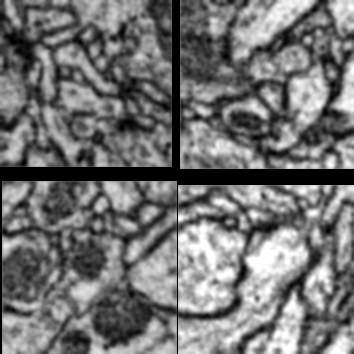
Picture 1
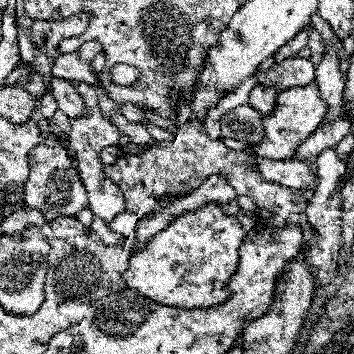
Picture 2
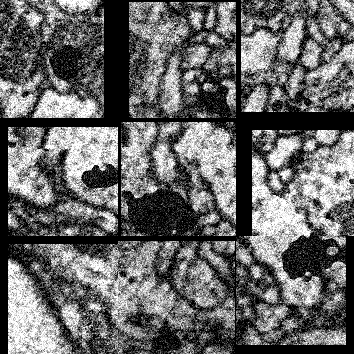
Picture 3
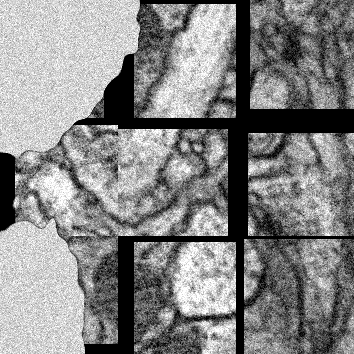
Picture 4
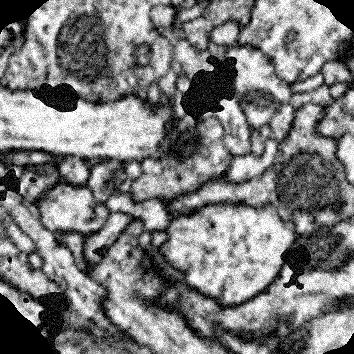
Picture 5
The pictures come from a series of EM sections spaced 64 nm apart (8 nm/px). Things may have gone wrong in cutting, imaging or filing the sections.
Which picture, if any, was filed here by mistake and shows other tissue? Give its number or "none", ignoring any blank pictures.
none

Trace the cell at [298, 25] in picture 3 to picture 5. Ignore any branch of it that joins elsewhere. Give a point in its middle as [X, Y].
[227, 36]

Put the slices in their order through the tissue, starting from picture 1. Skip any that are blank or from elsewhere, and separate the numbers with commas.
1, 2, 5, 4, 3

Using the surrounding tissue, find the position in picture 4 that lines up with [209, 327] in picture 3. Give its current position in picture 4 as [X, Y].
[296, 68]

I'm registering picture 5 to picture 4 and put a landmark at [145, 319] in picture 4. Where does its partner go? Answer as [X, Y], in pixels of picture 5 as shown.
[315, 208]

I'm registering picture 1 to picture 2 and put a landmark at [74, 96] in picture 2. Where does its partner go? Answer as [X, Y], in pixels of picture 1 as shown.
[69, 86]

